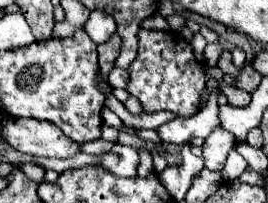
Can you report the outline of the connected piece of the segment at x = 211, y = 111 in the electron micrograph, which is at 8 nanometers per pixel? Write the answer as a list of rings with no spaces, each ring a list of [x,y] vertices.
[[[217,81],[207,83],[211,97],[199,113],[195,113],[193,117],[177,117],[157,129],[157,135],[161,137],[163,143],[183,145],[193,137],[207,137],[219,125],[219,105],[217,105],[215,87],[217,87]]]

